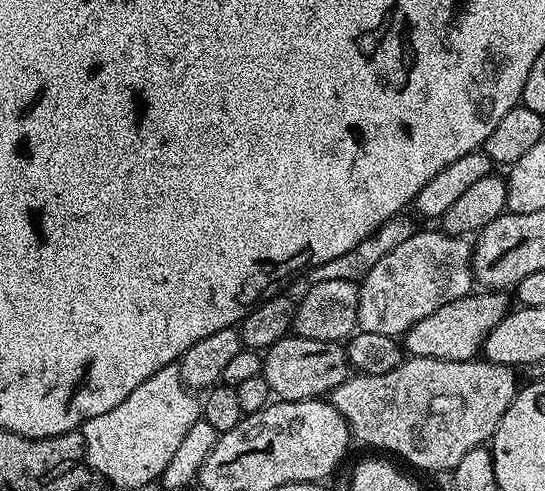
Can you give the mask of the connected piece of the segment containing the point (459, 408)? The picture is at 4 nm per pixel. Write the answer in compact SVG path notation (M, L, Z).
M405 358L398 369L381 375L353 374L338 389L334 389L330 401L348 422L353 440L361 439L372 447L393 451L408 463L424 471L451 472L470 453L470 449L485 446L496 432L506 409L516 400L517 372L501 363L489 363L483 358L466 361L445 359Z

